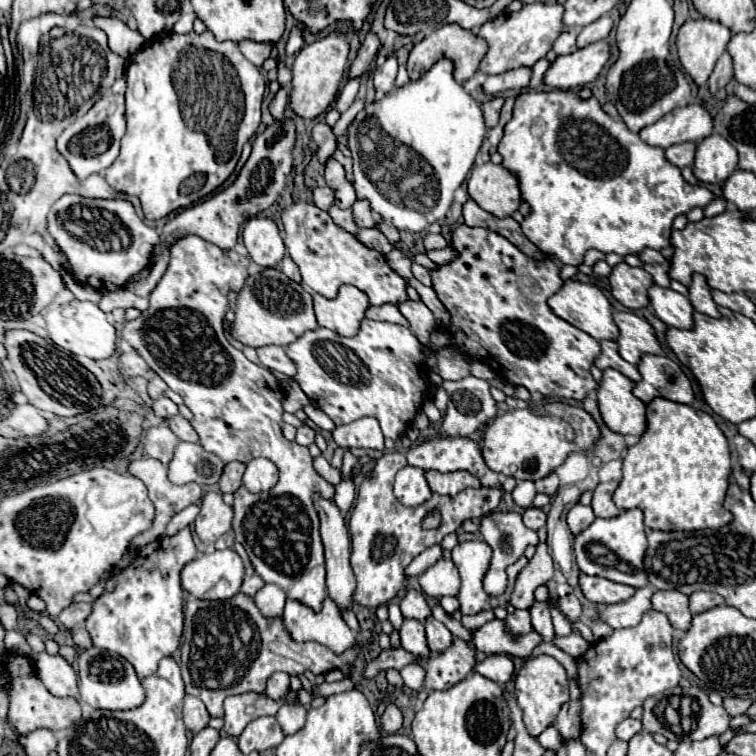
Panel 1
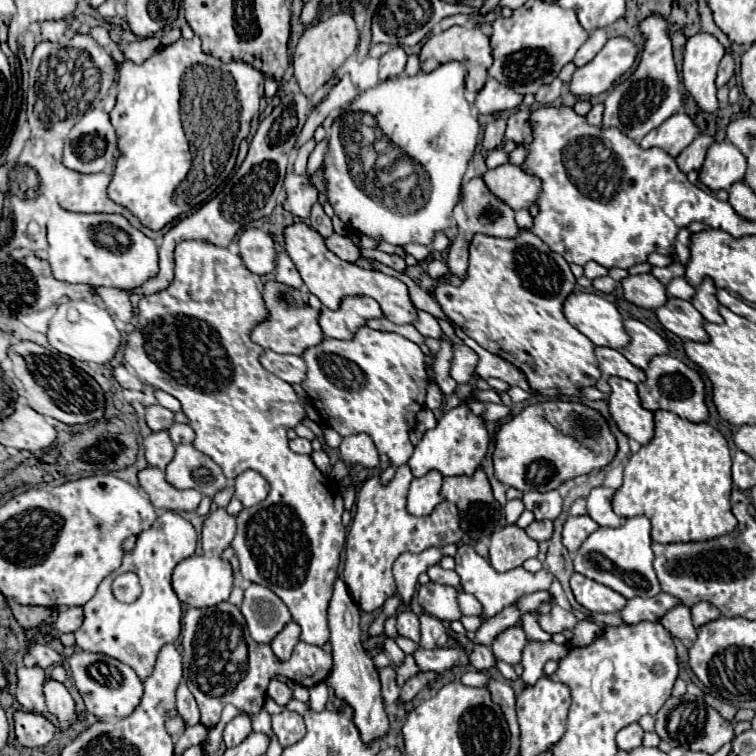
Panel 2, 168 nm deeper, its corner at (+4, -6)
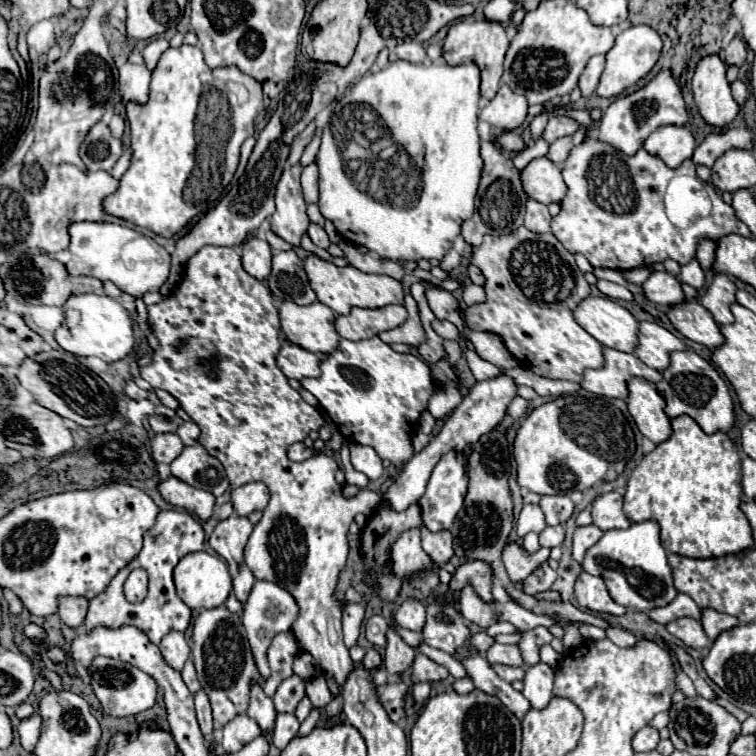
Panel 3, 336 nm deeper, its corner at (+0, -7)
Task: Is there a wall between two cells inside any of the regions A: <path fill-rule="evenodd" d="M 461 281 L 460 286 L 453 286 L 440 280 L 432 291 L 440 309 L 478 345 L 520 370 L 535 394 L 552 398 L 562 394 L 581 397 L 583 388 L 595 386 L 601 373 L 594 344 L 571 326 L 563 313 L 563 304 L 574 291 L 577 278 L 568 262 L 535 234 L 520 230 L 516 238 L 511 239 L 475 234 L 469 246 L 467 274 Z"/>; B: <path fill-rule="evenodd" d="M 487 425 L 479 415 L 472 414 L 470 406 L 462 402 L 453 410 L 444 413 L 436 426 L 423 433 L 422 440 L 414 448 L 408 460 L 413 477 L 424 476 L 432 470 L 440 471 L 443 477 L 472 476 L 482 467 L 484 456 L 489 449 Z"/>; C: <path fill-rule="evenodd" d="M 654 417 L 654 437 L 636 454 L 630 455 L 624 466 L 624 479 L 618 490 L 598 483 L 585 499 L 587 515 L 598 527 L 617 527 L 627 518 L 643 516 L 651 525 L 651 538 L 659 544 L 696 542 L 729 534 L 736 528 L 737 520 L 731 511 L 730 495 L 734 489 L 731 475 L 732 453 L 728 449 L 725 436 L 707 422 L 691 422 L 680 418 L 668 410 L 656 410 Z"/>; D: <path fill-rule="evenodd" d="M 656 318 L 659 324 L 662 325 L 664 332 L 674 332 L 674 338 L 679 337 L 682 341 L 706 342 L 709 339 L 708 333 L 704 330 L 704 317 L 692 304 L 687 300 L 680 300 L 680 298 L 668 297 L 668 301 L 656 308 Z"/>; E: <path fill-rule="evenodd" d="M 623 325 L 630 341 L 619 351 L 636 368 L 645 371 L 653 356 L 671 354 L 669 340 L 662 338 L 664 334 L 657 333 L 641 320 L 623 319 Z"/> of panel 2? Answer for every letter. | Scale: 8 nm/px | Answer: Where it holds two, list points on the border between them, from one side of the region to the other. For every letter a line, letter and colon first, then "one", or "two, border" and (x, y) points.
A: one
B: one
C: two, border (615, 491), (610, 505), (612, 510), (624, 519)
D: one
E: one

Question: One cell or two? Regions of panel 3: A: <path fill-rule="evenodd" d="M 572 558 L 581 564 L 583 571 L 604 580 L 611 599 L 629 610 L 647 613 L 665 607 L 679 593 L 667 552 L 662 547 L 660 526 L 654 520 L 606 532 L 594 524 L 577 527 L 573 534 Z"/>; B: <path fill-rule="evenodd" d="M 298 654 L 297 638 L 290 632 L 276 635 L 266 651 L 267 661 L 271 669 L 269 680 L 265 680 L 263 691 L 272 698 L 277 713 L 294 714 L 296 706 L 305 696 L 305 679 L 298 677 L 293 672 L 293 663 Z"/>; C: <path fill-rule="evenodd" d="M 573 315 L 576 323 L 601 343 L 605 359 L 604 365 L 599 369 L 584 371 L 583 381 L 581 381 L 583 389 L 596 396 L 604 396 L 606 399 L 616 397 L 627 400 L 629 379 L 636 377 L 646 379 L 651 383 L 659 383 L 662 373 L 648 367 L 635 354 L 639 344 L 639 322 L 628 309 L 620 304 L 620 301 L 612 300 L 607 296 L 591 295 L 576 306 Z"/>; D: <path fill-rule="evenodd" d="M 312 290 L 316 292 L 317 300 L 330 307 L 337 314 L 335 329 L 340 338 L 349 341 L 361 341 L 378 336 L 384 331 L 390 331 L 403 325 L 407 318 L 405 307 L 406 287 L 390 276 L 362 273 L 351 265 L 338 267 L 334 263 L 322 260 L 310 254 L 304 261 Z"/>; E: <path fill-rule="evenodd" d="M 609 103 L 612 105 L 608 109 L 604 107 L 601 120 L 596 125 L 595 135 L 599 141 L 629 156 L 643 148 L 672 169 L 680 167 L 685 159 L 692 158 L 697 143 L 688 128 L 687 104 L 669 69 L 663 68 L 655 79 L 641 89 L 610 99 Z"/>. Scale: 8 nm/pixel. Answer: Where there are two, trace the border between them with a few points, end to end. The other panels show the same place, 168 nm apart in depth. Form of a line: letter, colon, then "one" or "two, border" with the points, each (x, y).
A: two, border (604, 532), (584, 554), (581, 564)
B: two, border (293, 672), (277, 685), (272, 697)
C: two, border (603, 348), (609, 346), (623, 352), (634, 353)
D: two, border (404, 304), (394, 303), (380, 308), (354, 306), (346, 314), (337, 315)
E: two, border (687, 126), (659, 126), (644, 141), (643, 147)

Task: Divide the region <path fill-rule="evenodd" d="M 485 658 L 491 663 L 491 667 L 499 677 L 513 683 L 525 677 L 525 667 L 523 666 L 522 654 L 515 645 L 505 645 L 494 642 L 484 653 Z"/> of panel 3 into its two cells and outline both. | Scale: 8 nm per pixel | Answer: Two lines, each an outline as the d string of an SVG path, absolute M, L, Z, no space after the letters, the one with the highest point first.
M494 642L484 653L491 665L505 665L509 667L524 667L520 649L515 645L505 645Z
M499 664L491 665L491 667L499 677L504 679L504 681L508 681L510 684L518 679L523 680L523 677L525 677L525 667L509 667Z

